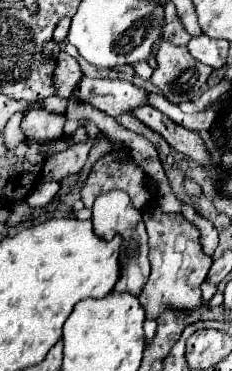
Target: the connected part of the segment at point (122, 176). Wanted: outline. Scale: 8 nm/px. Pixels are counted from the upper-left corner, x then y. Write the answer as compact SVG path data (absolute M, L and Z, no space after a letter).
M109 152L93 164L83 184L81 200L85 208L91 208L99 194L111 190L127 192L137 210L145 210L155 200L155 192L147 190L147 174L125 152Z

